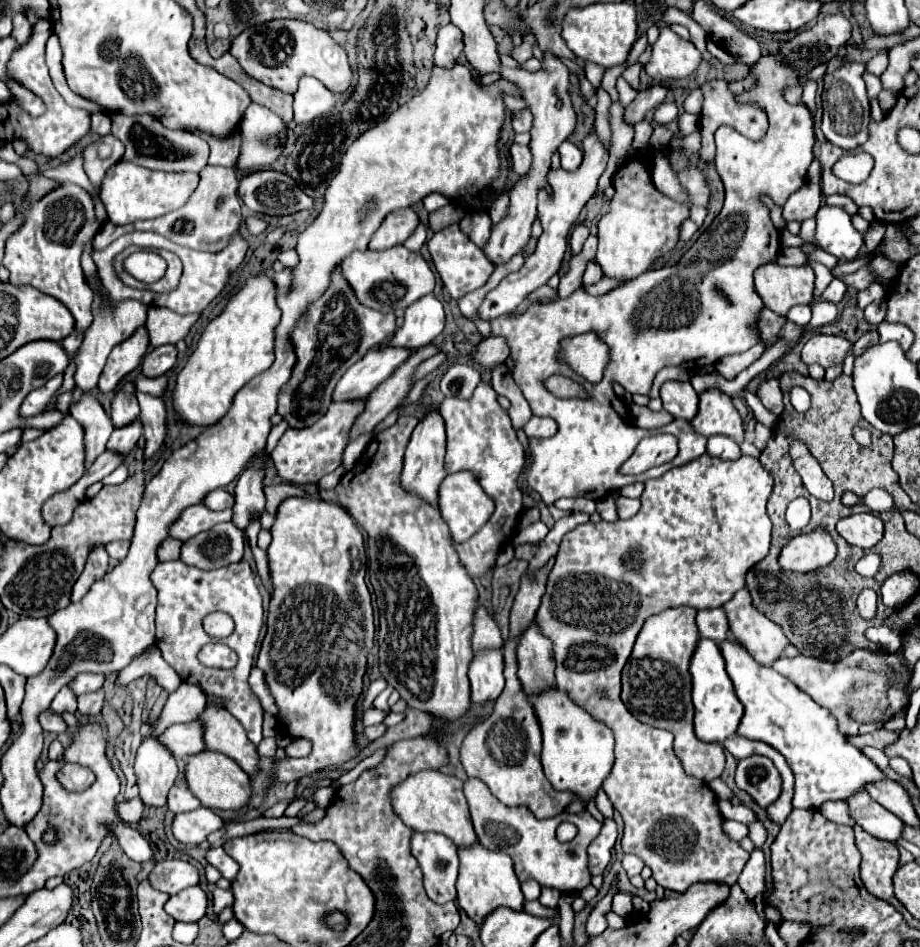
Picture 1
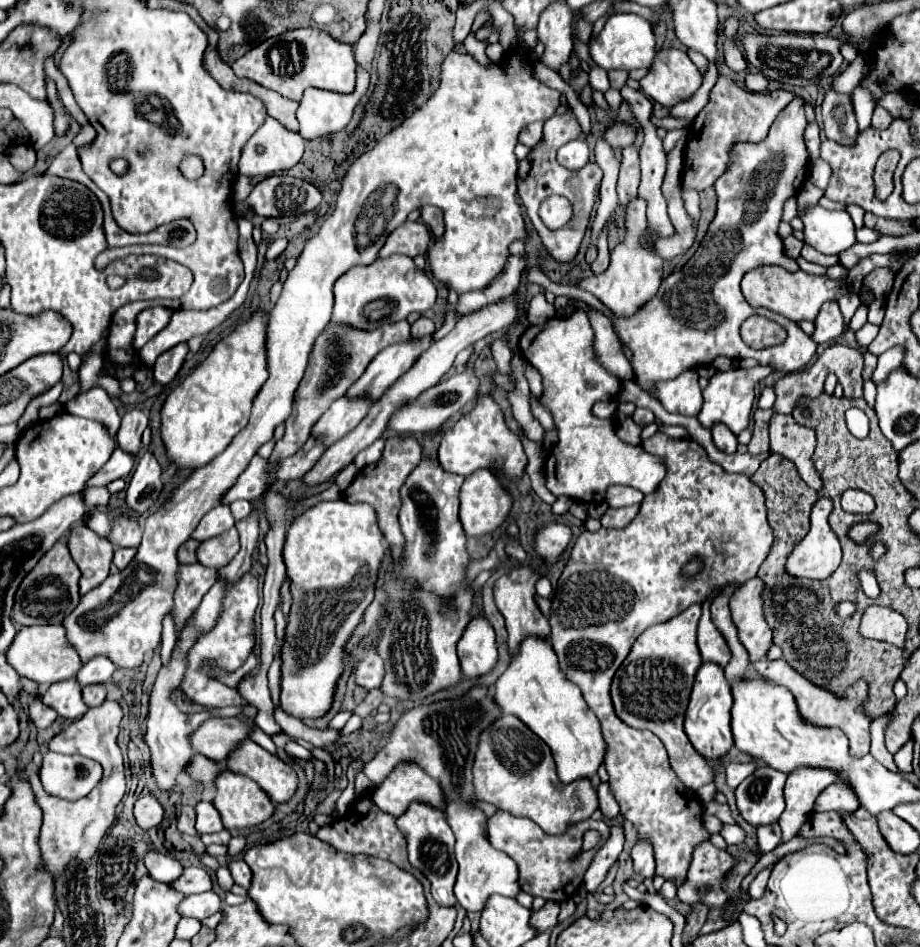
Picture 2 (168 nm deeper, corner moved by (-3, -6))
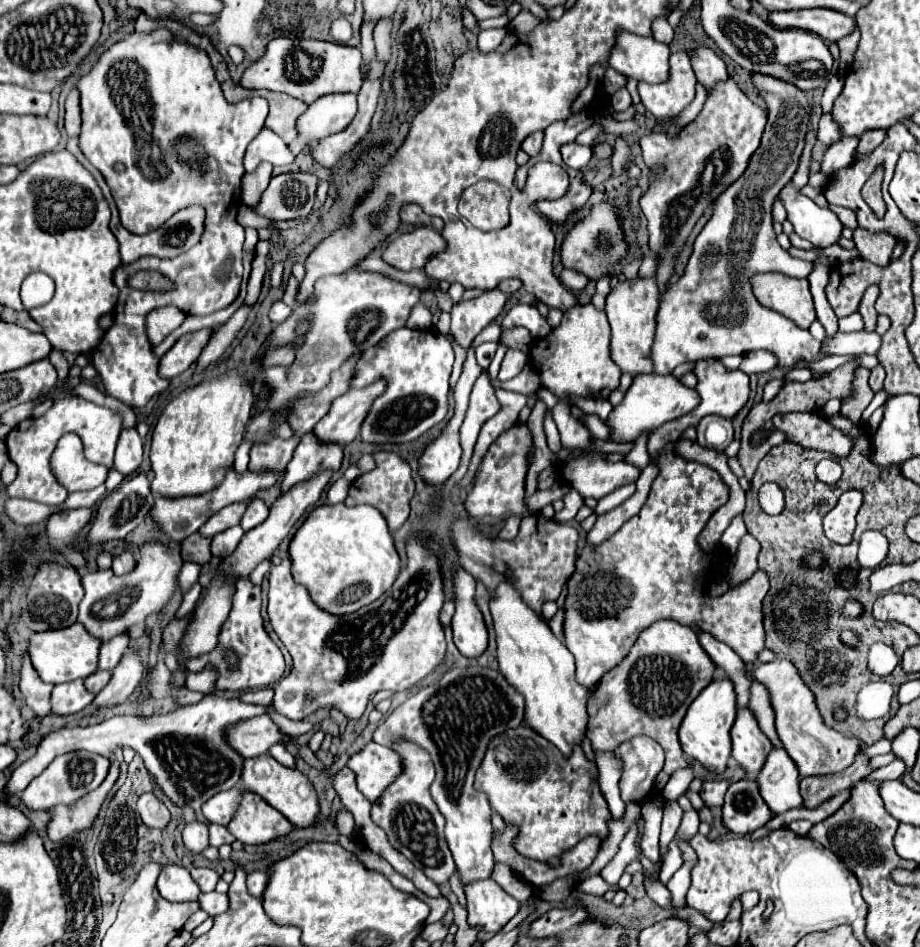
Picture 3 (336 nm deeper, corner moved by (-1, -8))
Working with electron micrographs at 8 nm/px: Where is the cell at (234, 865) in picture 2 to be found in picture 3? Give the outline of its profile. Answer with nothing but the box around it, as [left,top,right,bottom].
[246,871,270,897]

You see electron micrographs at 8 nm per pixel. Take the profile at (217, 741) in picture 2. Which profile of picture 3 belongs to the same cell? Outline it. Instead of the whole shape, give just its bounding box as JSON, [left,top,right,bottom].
[226,715,286,759]

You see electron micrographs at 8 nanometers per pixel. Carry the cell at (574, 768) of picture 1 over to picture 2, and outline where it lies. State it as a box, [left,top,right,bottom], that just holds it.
[494,637,606,785]

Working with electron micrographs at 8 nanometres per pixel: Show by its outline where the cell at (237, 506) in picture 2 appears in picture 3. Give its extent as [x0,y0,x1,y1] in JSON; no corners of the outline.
[240,499,268,531]

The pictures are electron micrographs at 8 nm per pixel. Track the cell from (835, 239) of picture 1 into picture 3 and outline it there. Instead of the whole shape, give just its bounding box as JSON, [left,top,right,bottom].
[778,183,842,247]

